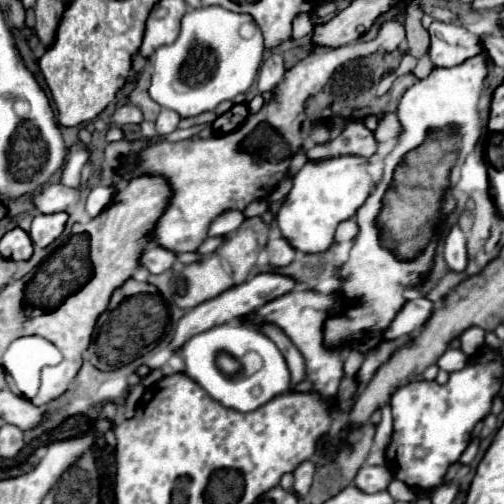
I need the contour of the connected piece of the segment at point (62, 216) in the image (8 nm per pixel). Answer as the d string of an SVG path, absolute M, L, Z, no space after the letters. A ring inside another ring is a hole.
M55 212L55 214L37 214L31 222L29 236L37 248L49 246L55 238L61 236L65 222L69 220L67 212Z

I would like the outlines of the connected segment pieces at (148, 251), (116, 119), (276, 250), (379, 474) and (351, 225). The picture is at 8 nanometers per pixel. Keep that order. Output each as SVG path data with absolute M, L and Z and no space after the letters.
M151 242L143 246L143 254L139 256L139 264L151 274L161 274L161 272L169 270L173 260L175 260L173 252L167 252L165 248L159 248Z
M123 104L119 106L113 116L111 116L111 122L115 126L123 126L123 124L139 124L143 120L143 114L141 114L141 108L135 106L135 104Z
M273 236L269 246L273 250L273 256L271 256L273 266L287 266L293 262L293 258L297 254L297 250L291 246L291 242L285 240L283 236Z
M363 466L353 484L361 490L361 492L367 492L367 494L373 494L373 492L379 492L379 490L385 490L391 482L391 472L387 472L385 466Z
M345 220L337 226L337 232L335 232L335 242L347 242L347 240L353 240L359 232L359 226L357 226L357 220Z

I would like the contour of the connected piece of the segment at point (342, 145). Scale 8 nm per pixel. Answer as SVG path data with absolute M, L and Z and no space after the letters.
M361 120L347 122L345 130L329 144L317 144L307 150L309 160L323 160L327 156L341 156L341 154L357 154L357 156L373 156L377 152L379 142L375 134L365 128Z

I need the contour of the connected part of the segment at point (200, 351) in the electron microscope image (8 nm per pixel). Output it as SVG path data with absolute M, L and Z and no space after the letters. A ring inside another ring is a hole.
M227 322L227 324L213 326L211 330L205 330L205 332L193 336L181 348L181 356L185 360L185 374L191 380L195 380L213 400L217 400L219 404L223 404L227 408L239 410L239 412L253 412L255 408L263 406L271 398L291 390L291 372L287 368L287 362L285 362L281 350L267 336L263 336L263 332L259 332L251 324ZM219 352L225 352L225 354L233 356L235 360L242 358L240 360L242 367L237 373L237 377L229 376L219 370L219 366L215 362Z

